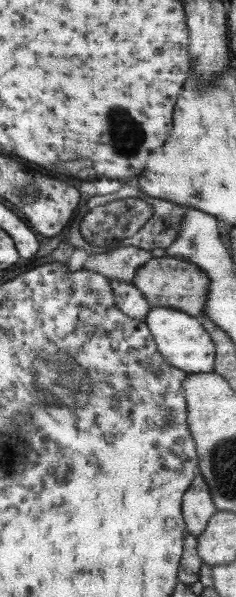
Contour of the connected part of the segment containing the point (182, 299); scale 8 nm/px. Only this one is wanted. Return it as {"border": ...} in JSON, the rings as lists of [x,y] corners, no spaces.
{"border":[[[167,254],[160,258],[154,256],[150,262],[140,267],[132,284],[136,285],[136,288],[144,293],[144,296],[150,302],[151,308],[181,309],[193,317],[200,318],[207,308],[211,277],[199,265]]]}

